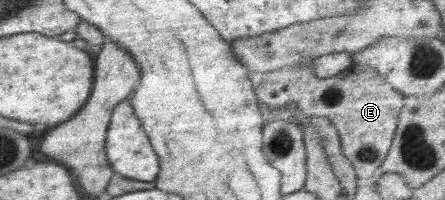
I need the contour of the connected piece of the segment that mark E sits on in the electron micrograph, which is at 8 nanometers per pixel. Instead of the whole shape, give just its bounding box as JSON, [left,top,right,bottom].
[248,65,405,178]

